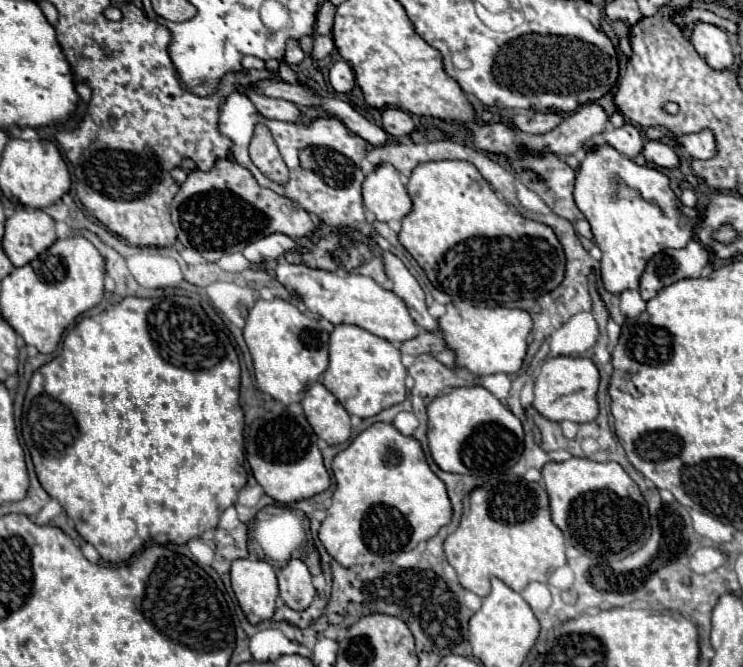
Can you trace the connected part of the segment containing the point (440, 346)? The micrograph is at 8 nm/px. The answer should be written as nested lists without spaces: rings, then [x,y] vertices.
[[[419,330],[419,334],[411,340],[405,340],[399,344],[399,350],[403,354],[423,354],[423,352],[431,352],[441,364],[445,364],[447,368],[455,368],[455,362],[453,362],[453,354],[445,348],[445,342],[441,338],[437,338],[433,332],[427,332],[427,330]]]

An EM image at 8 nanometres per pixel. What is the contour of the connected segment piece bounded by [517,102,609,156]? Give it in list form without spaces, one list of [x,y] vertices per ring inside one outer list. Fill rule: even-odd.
[[[587,102],[571,112],[555,130],[543,136],[519,132],[517,142],[533,152],[555,152],[557,156],[575,154],[587,140],[601,134],[607,128],[607,122],[607,112],[597,102]]]

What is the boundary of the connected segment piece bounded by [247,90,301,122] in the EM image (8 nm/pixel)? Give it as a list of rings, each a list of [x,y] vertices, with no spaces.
[[[249,90],[247,96],[251,98],[251,102],[255,104],[257,112],[263,116],[263,118],[271,118],[271,120],[285,120],[285,122],[293,122],[293,120],[299,120],[299,110],[293,102],[287,102],[287,100],[279,100],[279,98],[267,98],[267,96],[261,96],[257,94],[255,90]]]

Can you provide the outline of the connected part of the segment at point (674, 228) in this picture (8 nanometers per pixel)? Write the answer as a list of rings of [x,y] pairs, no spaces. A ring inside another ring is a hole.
[[[599,144],[585,152],[575,172],[575,202],[589,220],[595,244],[603,252],[601,278],[613,294],[637,288],[645,264],[659,250],[687,246],[701,218],[695,208],[681,204],[665,174],[635,164],[609,144]]]

